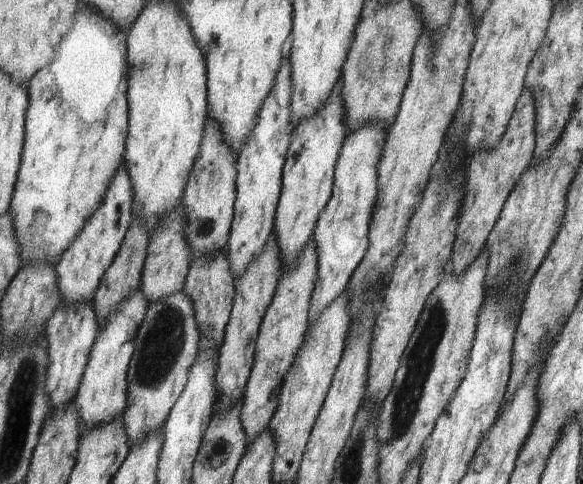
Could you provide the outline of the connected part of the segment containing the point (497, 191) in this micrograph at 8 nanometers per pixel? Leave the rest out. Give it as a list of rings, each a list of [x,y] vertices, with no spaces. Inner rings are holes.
[[[524,88],[502,141],[494,149],[478,151],[469,160],[464,183],[465,197],[460,209],[460,219],[458,219],[460,223],[458,223],[457,237],[449,266],[456,277],[464,275],[486,247],[510,194],[520,183],[522,175],[529,171],[534,159],[536,143],[538,143],[536,101],[534,101],[534,93]]]

